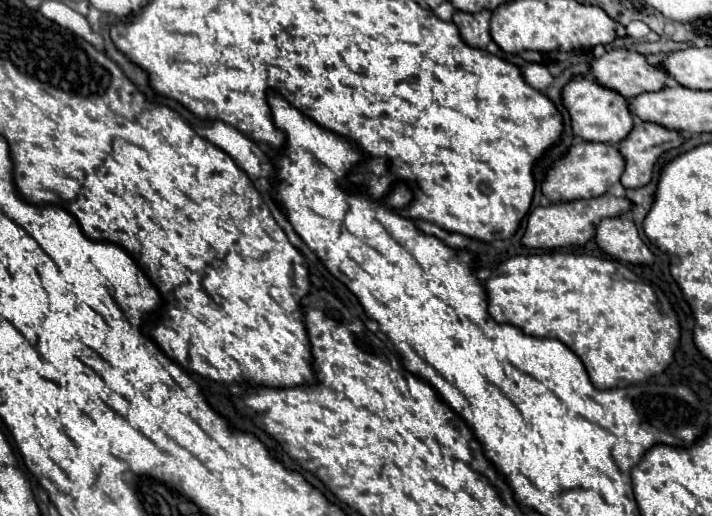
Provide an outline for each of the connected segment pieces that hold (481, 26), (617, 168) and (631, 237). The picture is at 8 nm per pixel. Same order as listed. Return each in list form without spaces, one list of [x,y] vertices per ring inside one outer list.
[[[484,9],[480,13],[464,13],[456,11],[452,23],[458,27],[464,43],[476,49],[486,49],[490,39],[490,11]]]
[[[574,139],[566,155],[554,161],[544,181],[540,183],[542,195],[548,197],[552,203],[558,201],[574,201],[574,199],[592,199],[604,195],[604,191],[620,181],[620,173],[624,173],[624,157],[620,157],[614,145],[606,143],[590,143],[582,139]]]
[[[618,217],[602,219],[600,225],[596,227],[594,241],[604,253],[608,253],[618,261],[634,265],[654,263],[652,251],[640,239],[634,223],[628,219],[618,219]]]

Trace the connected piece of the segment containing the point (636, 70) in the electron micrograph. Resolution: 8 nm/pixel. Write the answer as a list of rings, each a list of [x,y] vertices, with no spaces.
[[[612,49],[594,59],[590,73],[596,83],[632,99],[644,91],[656,91],[666,85],[664,73],[646,63],[644,55],[628,49]]]

